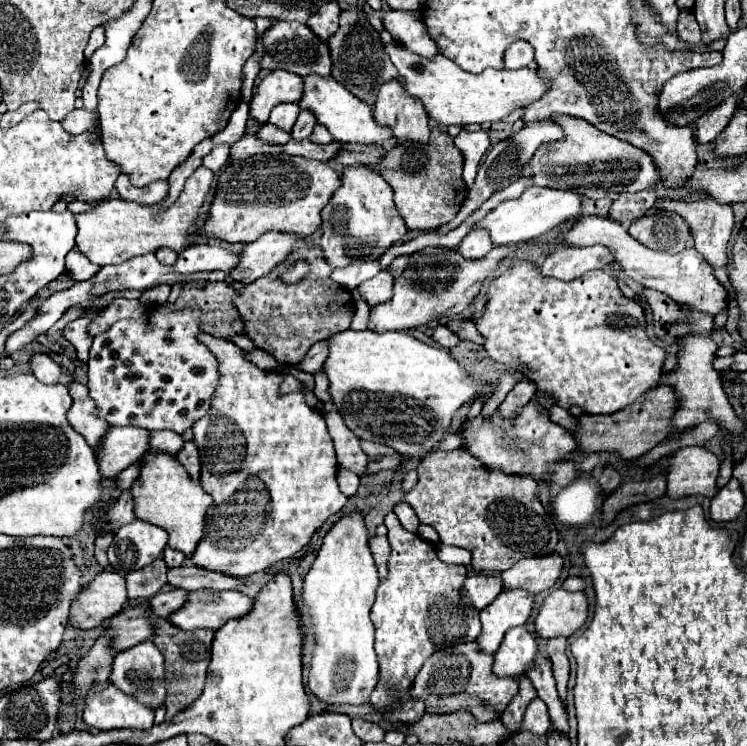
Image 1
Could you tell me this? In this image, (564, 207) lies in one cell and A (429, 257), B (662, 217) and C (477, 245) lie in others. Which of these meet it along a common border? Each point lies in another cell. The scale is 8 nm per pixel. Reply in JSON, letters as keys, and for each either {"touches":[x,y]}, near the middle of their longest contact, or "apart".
{"A":{"touches":[507,245]},"B":"apart","C":{"touches":[488,232]}}

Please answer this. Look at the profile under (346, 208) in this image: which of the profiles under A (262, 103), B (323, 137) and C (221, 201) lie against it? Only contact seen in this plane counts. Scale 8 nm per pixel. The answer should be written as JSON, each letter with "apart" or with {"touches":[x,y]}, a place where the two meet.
{"A":"apart","B":"apart","C":{"touches":[328,201]}}

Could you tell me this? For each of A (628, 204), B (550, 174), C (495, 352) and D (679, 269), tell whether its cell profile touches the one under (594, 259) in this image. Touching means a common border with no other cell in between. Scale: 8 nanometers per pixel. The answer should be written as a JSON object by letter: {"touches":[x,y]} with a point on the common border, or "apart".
{"A":"apart","B":"apart","C":{"touches":[570,279]},"D":{"touches":[592,245]}}

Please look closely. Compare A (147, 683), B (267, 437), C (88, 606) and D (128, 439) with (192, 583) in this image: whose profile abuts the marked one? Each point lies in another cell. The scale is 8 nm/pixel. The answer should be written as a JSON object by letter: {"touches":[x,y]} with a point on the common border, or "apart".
{"A":"apart","B":{"touches":[216,571]},"C":"apart","D":"apart"}

